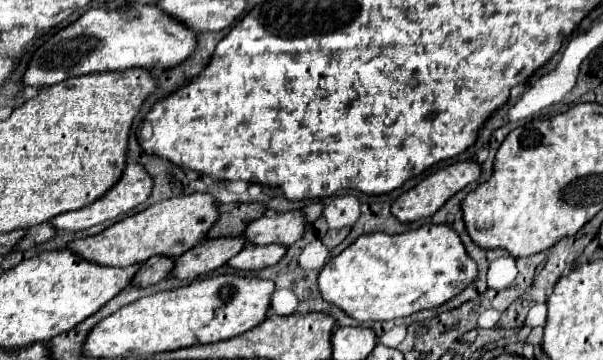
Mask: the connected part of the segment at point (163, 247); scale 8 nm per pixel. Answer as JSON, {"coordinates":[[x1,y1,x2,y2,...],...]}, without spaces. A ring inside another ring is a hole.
{"coordinates":[[211,194,177,196,151,204,149,208,123,218,121,222,105,228,95,236,73,240,71,244,67,244,67,248,71,248,71,252,75,252,83,260,101,266,131,266,131,264,141,264,151,256,177,258,181,256,181,252,187,252,197,242,205,240,209,228,217,222,217,218,219,210]]}

